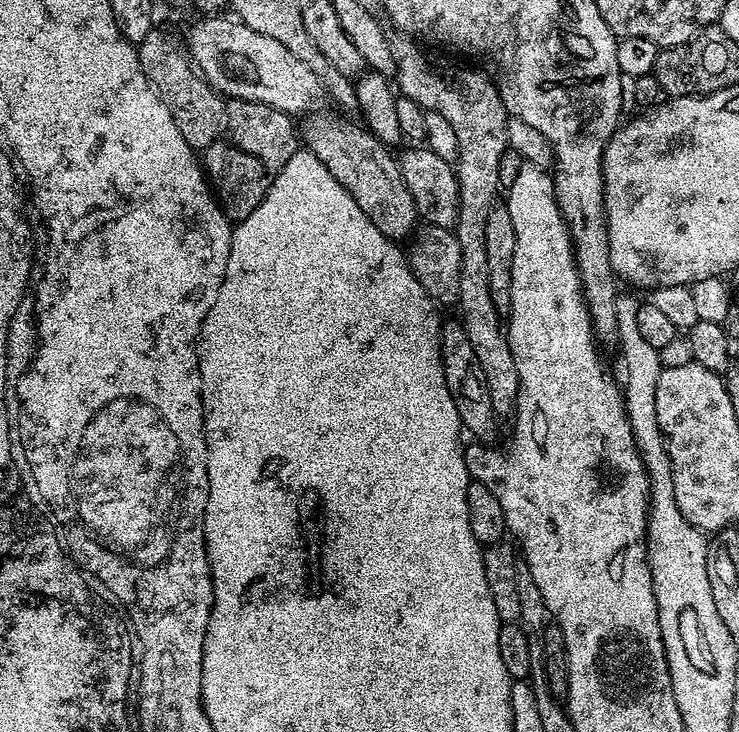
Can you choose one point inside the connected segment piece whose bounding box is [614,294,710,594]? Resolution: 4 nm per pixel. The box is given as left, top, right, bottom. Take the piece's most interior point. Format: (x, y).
(673, 544)

